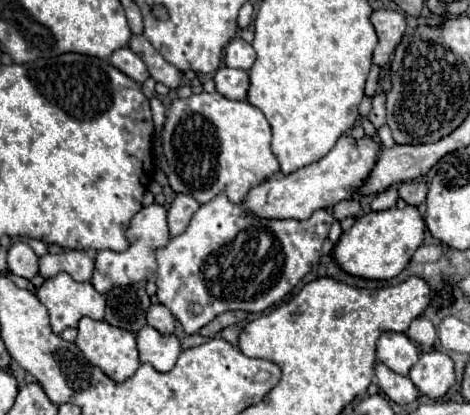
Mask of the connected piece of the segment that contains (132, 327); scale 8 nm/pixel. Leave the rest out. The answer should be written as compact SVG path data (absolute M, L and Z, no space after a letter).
M141 285L115 287L111 295L107 295L105 321L125 331L137 333L145 325L149 305L151 305L149 295Z

